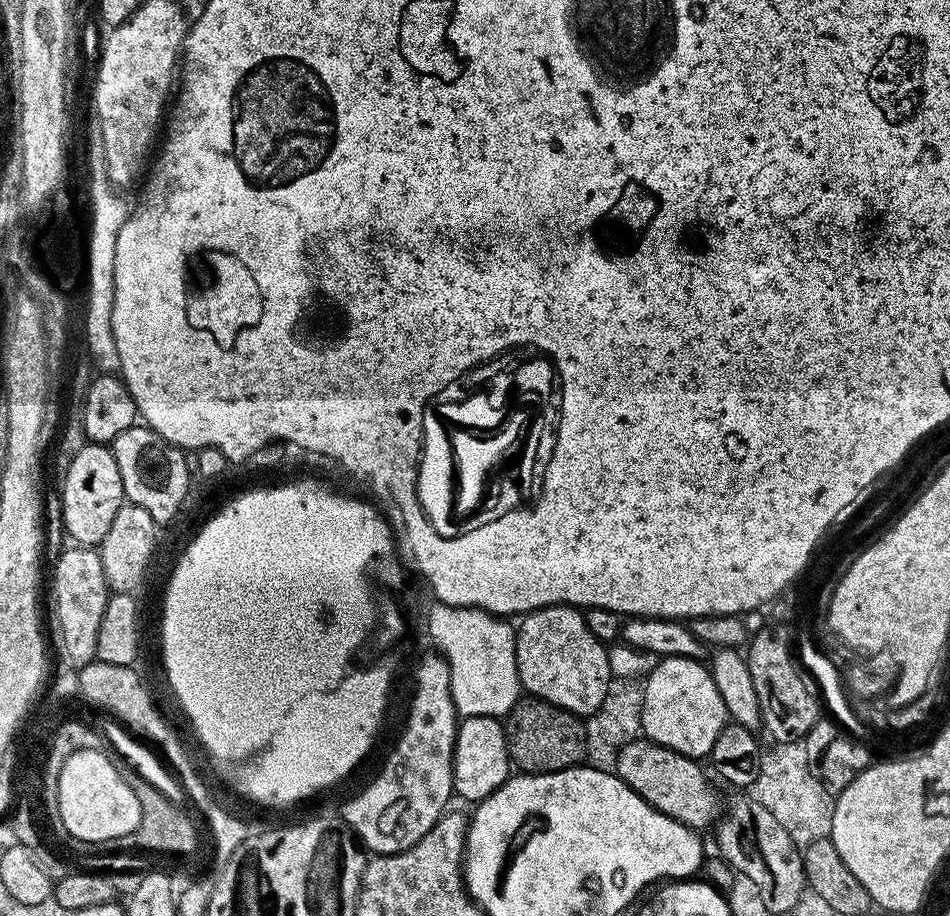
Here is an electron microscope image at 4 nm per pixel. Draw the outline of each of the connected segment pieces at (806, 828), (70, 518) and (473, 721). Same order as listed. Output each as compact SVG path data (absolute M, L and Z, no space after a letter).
M795 740L776 744L773 749L772 753L764 756L758 778L754 778L750 789L752 800L758 802L758 806L766 806L766 810L770 810L770 814L782 822L798 846L831 837L836 801L833 793L825 790L822 782L814 778L810 770L810 758L806 758L806 746Z
M88 442L74 454L69 469L62 477L64 493L60 504L64 507L64 528L80 546L98 546L114 522L114 514L125 504L122 474L118 470L116 453L111 447Z
M465 716L456 729L452 755L452 787L457 797L479 802L494 794L510 778L508 747L503 723L495 716Z

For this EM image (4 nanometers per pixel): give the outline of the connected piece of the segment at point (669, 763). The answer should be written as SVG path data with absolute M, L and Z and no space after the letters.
M637 738L618 754L614 772L651 808L658 809L671 820L685 824L688 828L701 830L700 828L706 827L707 824L712 826L717 823L722 812L722 800L720 804L720 796L716 793L715 786L696 764L699 763L691 756L683 756L680 752L655 744L653 740Z

